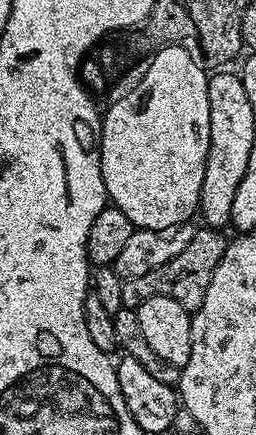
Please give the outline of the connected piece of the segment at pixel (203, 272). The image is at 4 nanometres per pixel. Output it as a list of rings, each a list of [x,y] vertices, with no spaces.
[[[201,226],[194,231],[191,243],[187,250],[175,254],[171,262],[163,262],[163,266],[155,266],[155,270],[143,274],[143,278],[131,278],[124,281],[121,286],[121,303],[127,308],[137,308],[147,298],[162,296],[163,298],[175,298],[179,306],[183,306],[191,314],[203,306],[203,297],[207,294],[207,286],[211,286],[211,274],[213,267],[223,258],[227,236],[224,231]]]

